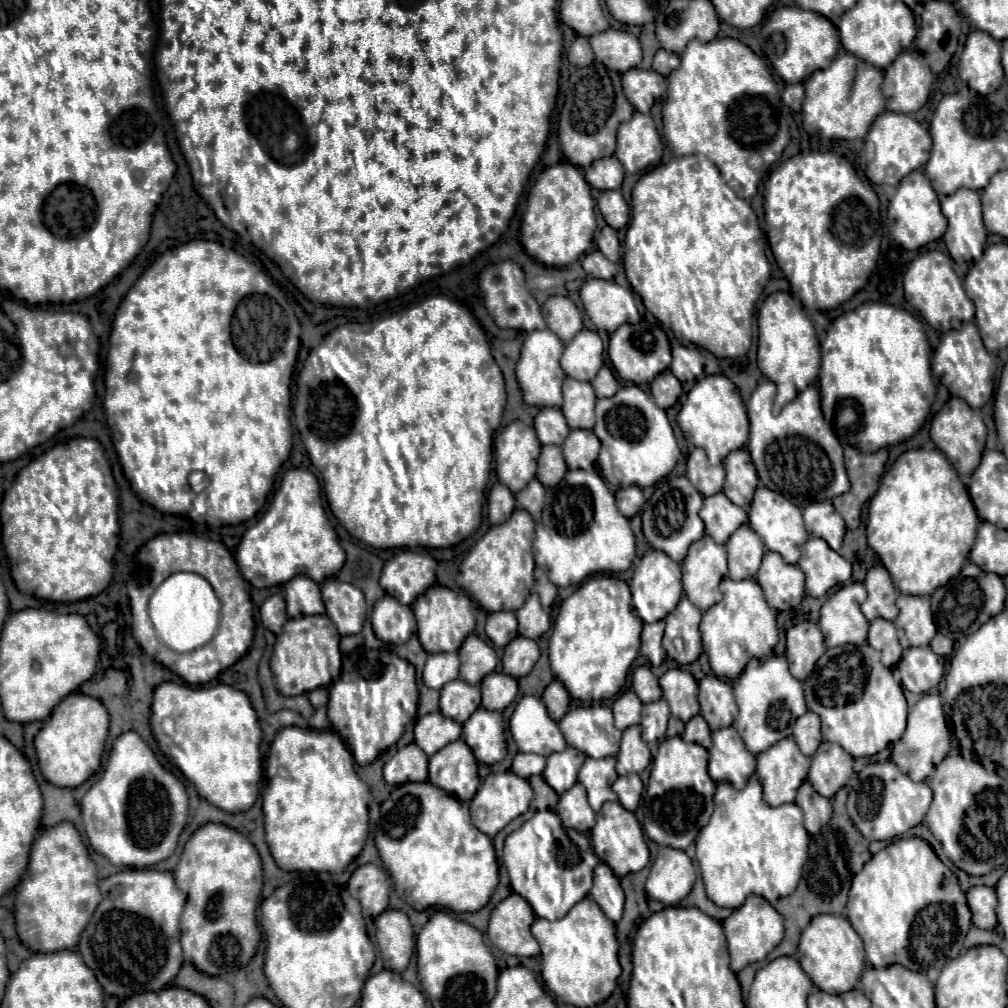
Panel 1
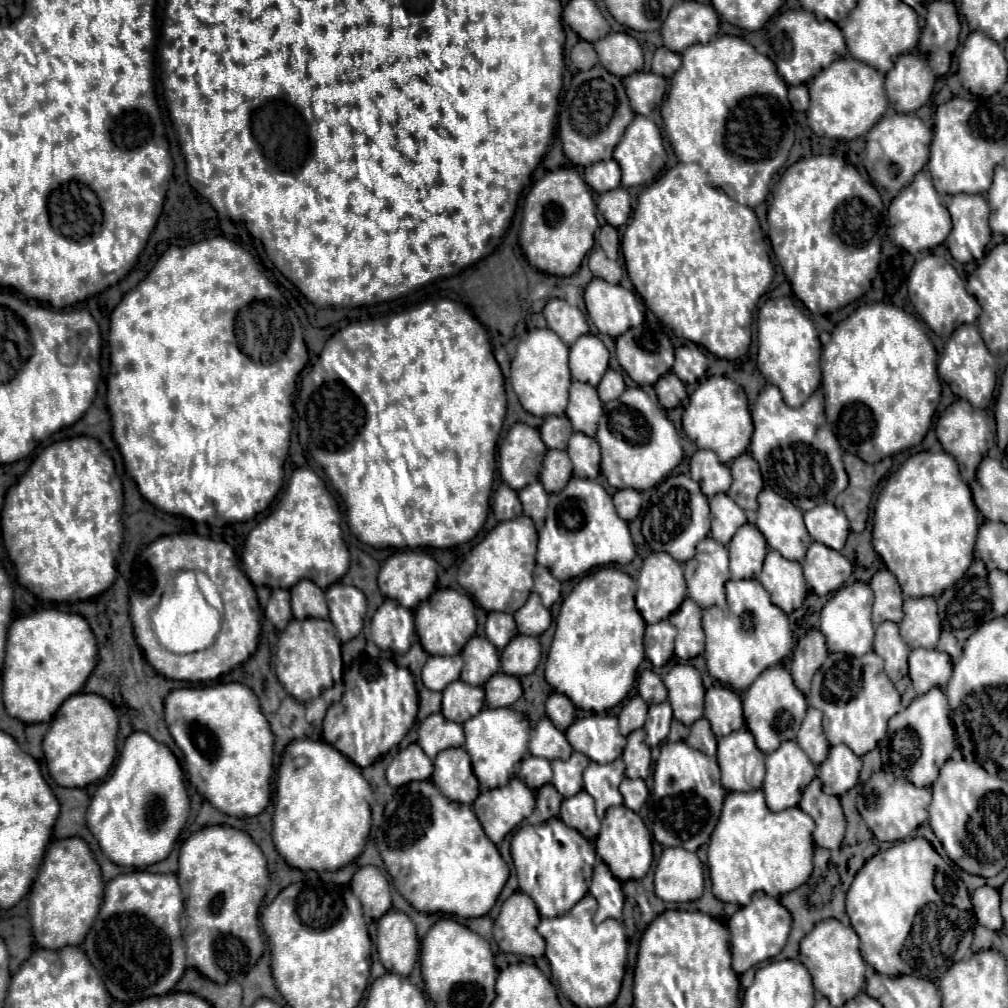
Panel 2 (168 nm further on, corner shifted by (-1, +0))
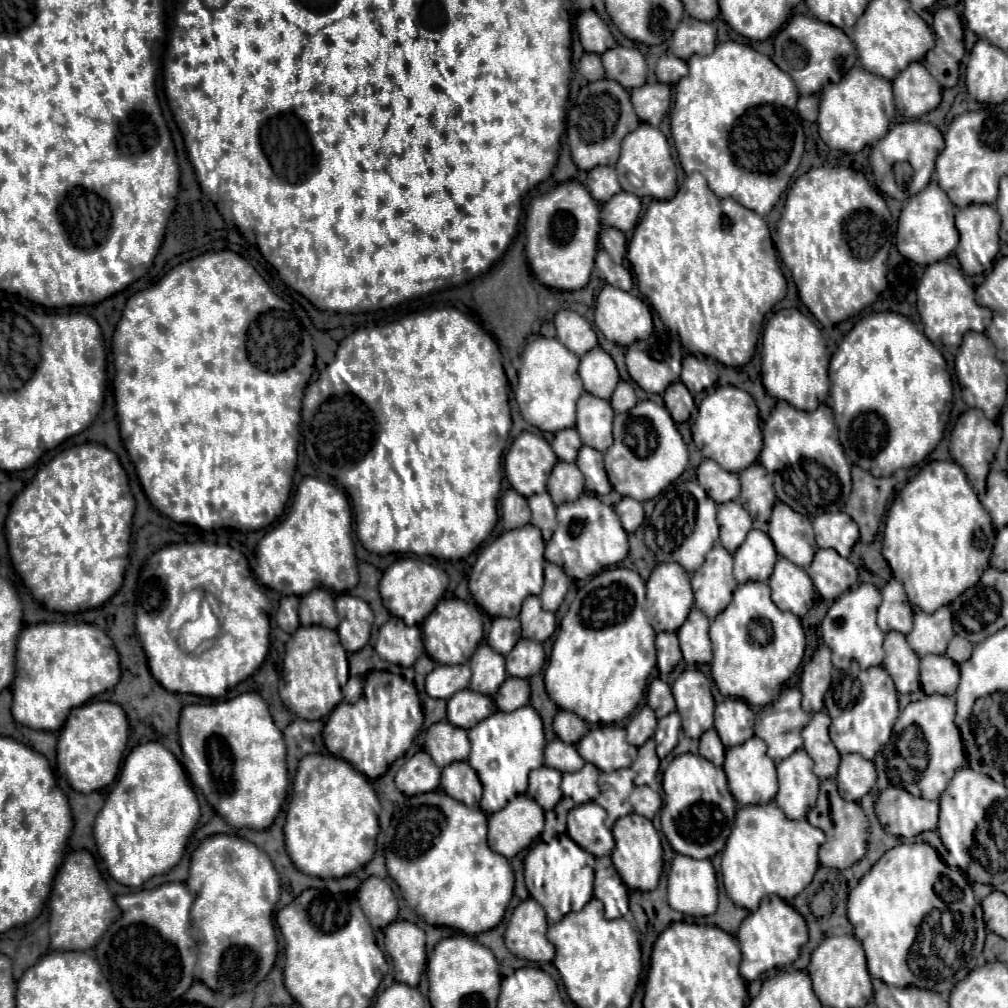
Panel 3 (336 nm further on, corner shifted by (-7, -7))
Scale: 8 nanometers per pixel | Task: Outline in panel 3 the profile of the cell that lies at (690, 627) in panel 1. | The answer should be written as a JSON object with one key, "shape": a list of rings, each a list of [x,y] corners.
{"shape":[[[696,607],[690,611],[686,623],[678,629],[680,649],[686,663],[710,663],[712,643],[708,637],[708,617]]]}

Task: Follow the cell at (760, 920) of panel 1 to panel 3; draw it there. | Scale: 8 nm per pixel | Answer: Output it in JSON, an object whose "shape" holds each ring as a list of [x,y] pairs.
{"shape":[[[768,895],[762,899],[760,907],[742,921],[736,937],[742,951],[740,973],[750,983],[770,969],[782,969],[794,963],[800,955],[800,949],[808,943],[808,927],[804,917],[792,905],[778,895]]]}

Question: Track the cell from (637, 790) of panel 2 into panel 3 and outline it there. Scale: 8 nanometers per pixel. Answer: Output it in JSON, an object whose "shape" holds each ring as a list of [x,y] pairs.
{"shape":[[[636,787],[630,795],[630,803],[638,815],[652,819],[662,807],[662,797],[650,787]]]}

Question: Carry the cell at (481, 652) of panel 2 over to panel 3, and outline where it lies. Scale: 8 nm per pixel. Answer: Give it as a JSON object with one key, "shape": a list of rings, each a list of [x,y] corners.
{"shape":[[[482,643],[472,655],[470,669],[472,669],[470,689],[484,695],[494,695],[500,689],[500,683],[504,683],[506,679],[504,657],[492,651],[492,647],[488,647],[486,643]]]}

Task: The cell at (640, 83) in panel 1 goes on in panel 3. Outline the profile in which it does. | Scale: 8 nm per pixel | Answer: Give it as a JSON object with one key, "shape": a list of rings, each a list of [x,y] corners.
{"shape":[[[654,83],[644,85],[630,91],[632,105],[640,121],[658,127],[658,123],[664,119],[670,107],[670,85],[666,83]]]}

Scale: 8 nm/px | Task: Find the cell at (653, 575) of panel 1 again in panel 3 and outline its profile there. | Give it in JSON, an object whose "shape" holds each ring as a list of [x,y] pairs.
{"shape":[[[660,563],[652,571],[646,587],[648,587],[648,591],[646,591],[646,599],[648,599],[646,609],[652,613],[654,630],[656,633],[664,631],[676,633],[678,627],[688,617],[688,611],[694,605],[692,587],[690,587],[690,575],[678,563]]]}

